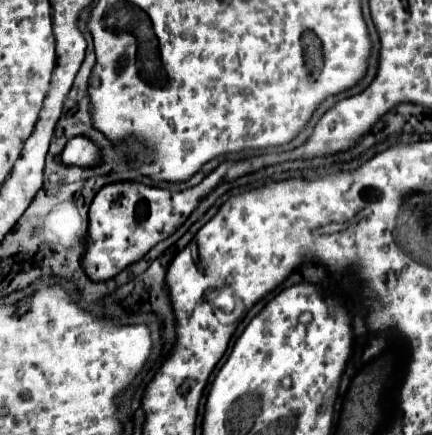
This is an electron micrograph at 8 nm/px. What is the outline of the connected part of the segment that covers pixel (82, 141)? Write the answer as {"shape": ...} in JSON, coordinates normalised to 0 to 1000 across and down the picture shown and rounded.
{"shape":[[[194,310],[167,315],[144,352],[148,375],[181,379],[181,384],[222,384],[231,375],[231,366],[236,366],[231,338]]]}

